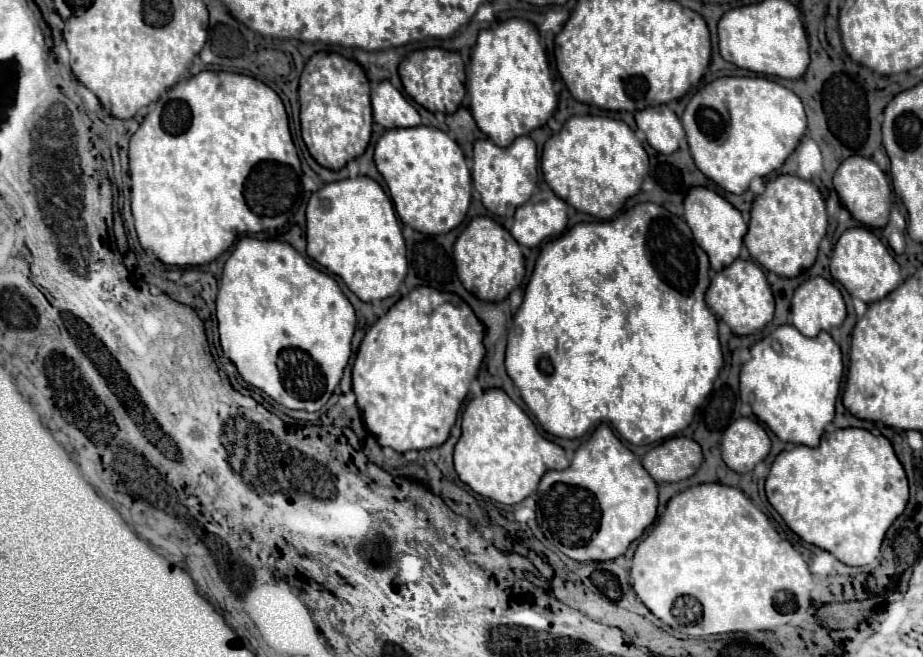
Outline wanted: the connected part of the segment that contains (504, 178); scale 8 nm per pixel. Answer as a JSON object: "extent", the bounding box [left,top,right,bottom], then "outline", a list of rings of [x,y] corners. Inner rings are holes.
{"extent":[473,136,537,216],"outline":[[[521,136],[513,146],[501,148],[491,140],[477,140],[473,146],[473,186],[481,194],[483,206],[499,216],[513,216],[517,206],[525,204],[537,184],[537,146],[533,138]]]}

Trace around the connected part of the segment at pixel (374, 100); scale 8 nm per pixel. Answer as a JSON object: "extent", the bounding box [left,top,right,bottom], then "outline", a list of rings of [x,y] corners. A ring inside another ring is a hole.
{"extent":[371,80,421,130],"outline":[[[389,80],[379,82],[377,88],[371,92],[371,106],[373,106],[375,122],[387,130],[421,124],[419,112]]]}

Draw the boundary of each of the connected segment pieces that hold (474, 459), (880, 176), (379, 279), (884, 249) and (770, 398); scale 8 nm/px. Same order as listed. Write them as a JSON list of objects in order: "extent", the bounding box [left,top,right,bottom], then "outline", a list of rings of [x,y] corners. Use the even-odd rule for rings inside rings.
[{"extent":[455,388,569,504],"outline":[[[501,388],[485,390],[481,396],[473,398],[463,412],[461,428],[463,434],[455,446],[455,470],[461,482],[471,486],[477,494],[497,500],[501,504],[517,504],[525,500],[537,490],[539,480],[547,470],[565,470],[569,466],[565,450],[559,444],[541,436],[533,420]]]},{"extent":[833,156,891,228],"outline":[[[863,156],[845,158],[833,176],[833,186],[841,202],[855,220],[871,228],[885,228],[891,210],[891,186],[887,182],[887,176],[871,158],[863,158]]]},{"extent":[307,176,407,302],"outline":[[[369,176],[329,182],[307,204],[307,254],[343,278],[363,302],[393,296],[407,276],[407,254],[395,208]]]},{"extent":[831,228,901,304],"outline":[[[849,228],[841,234],[831,256],[831,276],[839,280],[853,298],[861,298],[867,304],[885,298],[885,294],[901,282],[899,264],[889,248],[867,228]]]},{"extent":[739,324,843,446],"outline":[[[783,324],[775,332],[771,332],[761,342],[753,344],[751,358],[741,368],[741,386],[739,394],[741,400],[751,404],[753,414],[765,422],[777,438],[783,442],[793,444],[805,444],[805,446],[817,446],[821,440],[821,434],[825,426],[835,418],[835,404],[839,397],[839,386],[843,381],[843,356],[839,344],[831,338],[829,332],[821,332],[815,338],[803,336],[795,326]],[[777,340],[781,344],[781,352],[775,352],[771,348],[771,342]]]}]

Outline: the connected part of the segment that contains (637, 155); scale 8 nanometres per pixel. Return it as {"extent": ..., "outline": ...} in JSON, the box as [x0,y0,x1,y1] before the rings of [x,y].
{"extent":[541,116,649,220],"outline":[[[571,116],[561,132],[545,142],[541,170],[551,190],[567,204],[599,220],[609,220],[627,198],[641,190],[643,178],[649,174],[649,158],[625,122],[603,116]]]}

